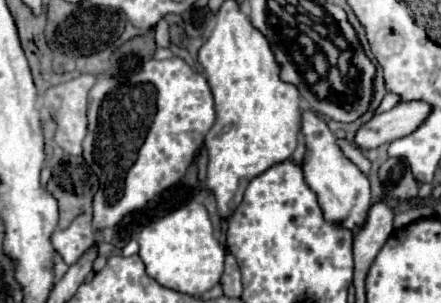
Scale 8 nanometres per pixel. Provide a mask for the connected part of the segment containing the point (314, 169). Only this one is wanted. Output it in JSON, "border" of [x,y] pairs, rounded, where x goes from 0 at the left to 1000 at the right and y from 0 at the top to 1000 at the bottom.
{"border":[[[685,363],[680,442],[694,475],[685,541],[689,601],[721,647],[721,673],[735,693],[735,719],[748,733],[766,733],[798,766],[812,766],[821,752],[821,733],[830,733],[839,686],[839,607],[830,574],[776,508],[739,396],[726,389],[712,363]]]}

